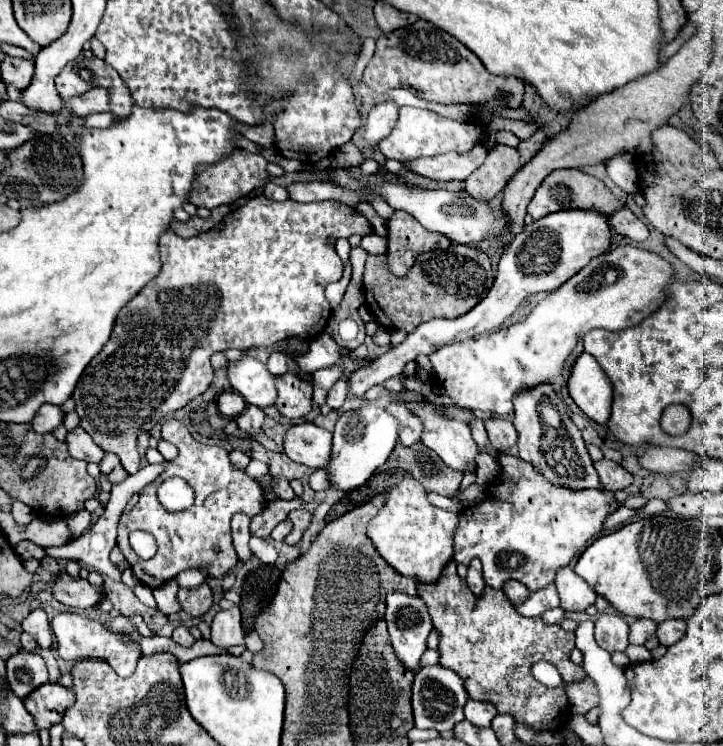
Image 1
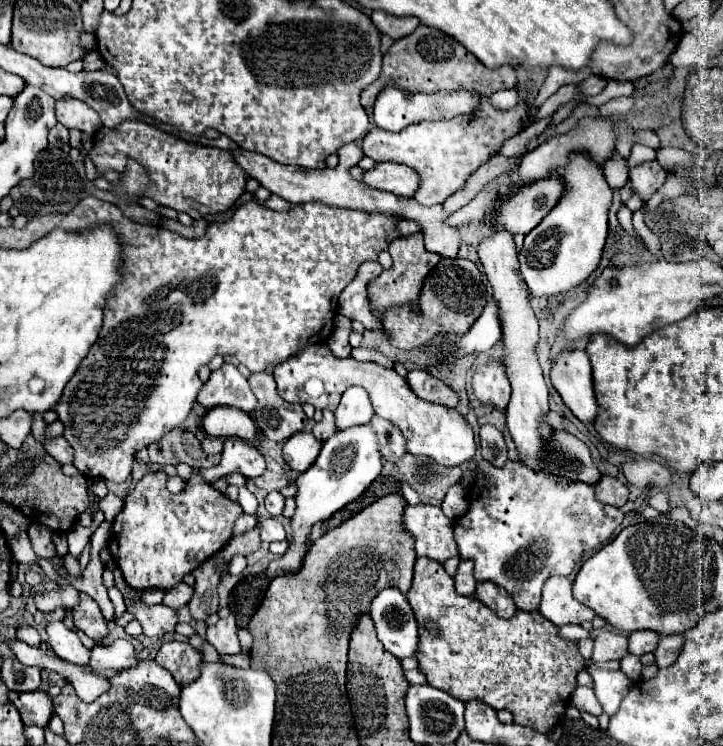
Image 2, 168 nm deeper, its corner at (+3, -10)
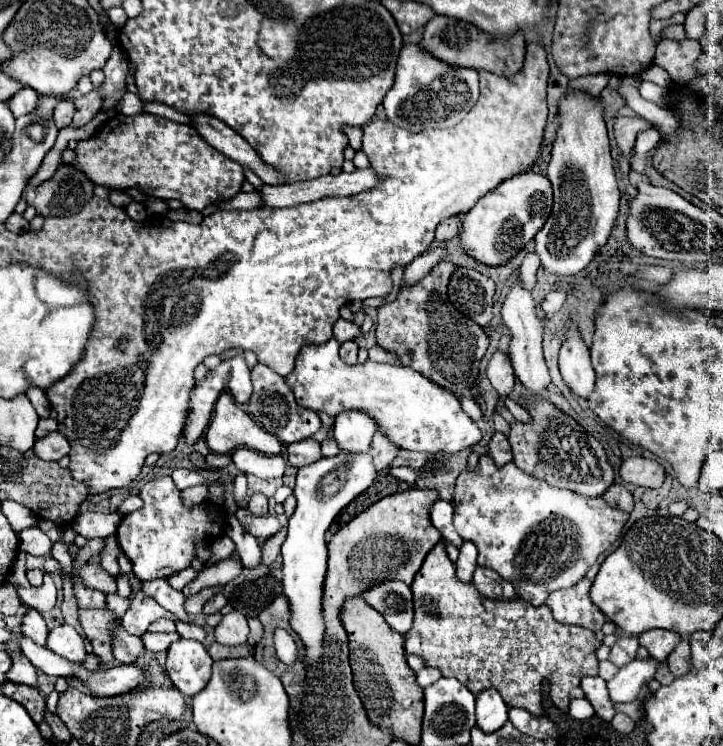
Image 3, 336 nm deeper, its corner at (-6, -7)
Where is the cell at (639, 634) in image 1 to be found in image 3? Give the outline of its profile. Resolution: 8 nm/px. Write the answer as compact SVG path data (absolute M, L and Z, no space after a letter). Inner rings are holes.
M650 629L650 631L644 631L638 637L638 641L642 647L648 649L650 657L654 657L658 661L666 661L670 651L680 641L680 635L674 631L666 631L666 629Z

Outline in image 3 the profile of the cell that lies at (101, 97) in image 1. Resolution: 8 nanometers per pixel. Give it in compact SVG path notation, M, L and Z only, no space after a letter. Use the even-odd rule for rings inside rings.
M62 99L58 105L56 105L56 111L54 111L54 121L58 125L58 129L62 127L68 127L72 123L72 117L74 117L74 101L72 99Z

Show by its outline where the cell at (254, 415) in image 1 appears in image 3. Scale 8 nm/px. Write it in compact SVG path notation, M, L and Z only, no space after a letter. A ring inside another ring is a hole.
M238 447L232 453L232 461L236 465L236 469L240 469L242 473L252 473L260 479L274 479L274 477L282 477L286 463L282 459L282 455L270 455L264 457L262 453L254 451L254 449L246 449L246 447Z

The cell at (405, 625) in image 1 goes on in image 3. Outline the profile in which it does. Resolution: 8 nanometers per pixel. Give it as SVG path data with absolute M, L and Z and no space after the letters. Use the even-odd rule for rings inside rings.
M384 581L362 595L384 619L386 623L406 635L410 631L414 609L412 609L412 591L402 581Z

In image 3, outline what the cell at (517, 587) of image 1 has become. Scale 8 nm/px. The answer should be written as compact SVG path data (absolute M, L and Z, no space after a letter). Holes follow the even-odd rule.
M476 567L474 571L474 579L472 579L474 587L486 595L488 599L502 599L502 601L510 601L516 599L516 591L510 585L510 581L502 579L496 571L492 569L484 569L484 567Z

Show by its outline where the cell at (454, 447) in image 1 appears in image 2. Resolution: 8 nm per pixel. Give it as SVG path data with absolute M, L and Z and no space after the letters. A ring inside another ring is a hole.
M313 344L279 364L273 372L277 382L277 394L289 404L311 404L315 408L335 410L343 392L349 386L361 386L367 390L375 414L389 420L399 428L407 440L407 452L417 456L429 456L443 466L457 466L475 454L475 434L469 422L455 410L441 404L421 400L393 368L385 368L373 362L357 362L353 358L339 360L331 354L327 344Z

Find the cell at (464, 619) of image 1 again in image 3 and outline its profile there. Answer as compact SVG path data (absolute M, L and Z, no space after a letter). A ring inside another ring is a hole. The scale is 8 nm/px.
M442 541L426 555L410 587L414 593L414 625L404 639L406 653L420 657L426 667L438 669L442 677L456 677L474 695L494 687L508 707L522 707L534 717L542 717L544 697L550 697L560 711L568 711L570 701L582 697L580 679L584 675L598 675L598 659L594 653L600 641L590 629L554 621L548 605L532 607L522 599L494 601L484 597L472 583L460 583Z

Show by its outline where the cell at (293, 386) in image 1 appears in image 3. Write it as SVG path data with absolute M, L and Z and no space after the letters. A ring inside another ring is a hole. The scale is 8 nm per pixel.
M258 363L254 369L252 369L252 383L254 383L254 393L250 397L250 401L246 403L246 411L272 435L276 435L282 443L294 443L294 441L302 441L302 439L308 439L312 437L322 421L318 417L318 413L310 411L310 409L302 409L292 391L288 389L288 385L284 383L284 377L280 377L278 373L274 373L272 369L268 369L266 365Z

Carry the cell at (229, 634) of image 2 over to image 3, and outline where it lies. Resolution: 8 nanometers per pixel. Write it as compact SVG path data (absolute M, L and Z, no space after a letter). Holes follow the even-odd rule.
M232 611L222 617L216 625L216 641L222 645L244 645L248 637L246 617L238 611Z

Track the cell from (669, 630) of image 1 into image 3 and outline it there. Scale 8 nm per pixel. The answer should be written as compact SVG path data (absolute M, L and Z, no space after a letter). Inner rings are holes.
M682 637L682 641L670 653L666 663L668 663L674 677L680 677L690 669L690 643L688 643L688 637Z

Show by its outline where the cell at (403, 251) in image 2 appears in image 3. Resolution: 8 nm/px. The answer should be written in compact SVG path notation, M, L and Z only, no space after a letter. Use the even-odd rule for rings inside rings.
M440 261L416 285L402 287L394 301L378 307L376 341L430 381L454 393L468 393L478 379L478 365L488 349L488 335L480 325L458 313L448 301L446 287L454 271L450 261Z

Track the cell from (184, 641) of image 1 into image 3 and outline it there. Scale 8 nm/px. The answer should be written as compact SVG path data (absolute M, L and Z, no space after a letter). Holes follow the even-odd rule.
M178 639L168 647L166 671L186 697L194 697L210 681L212 657L200 641Z

